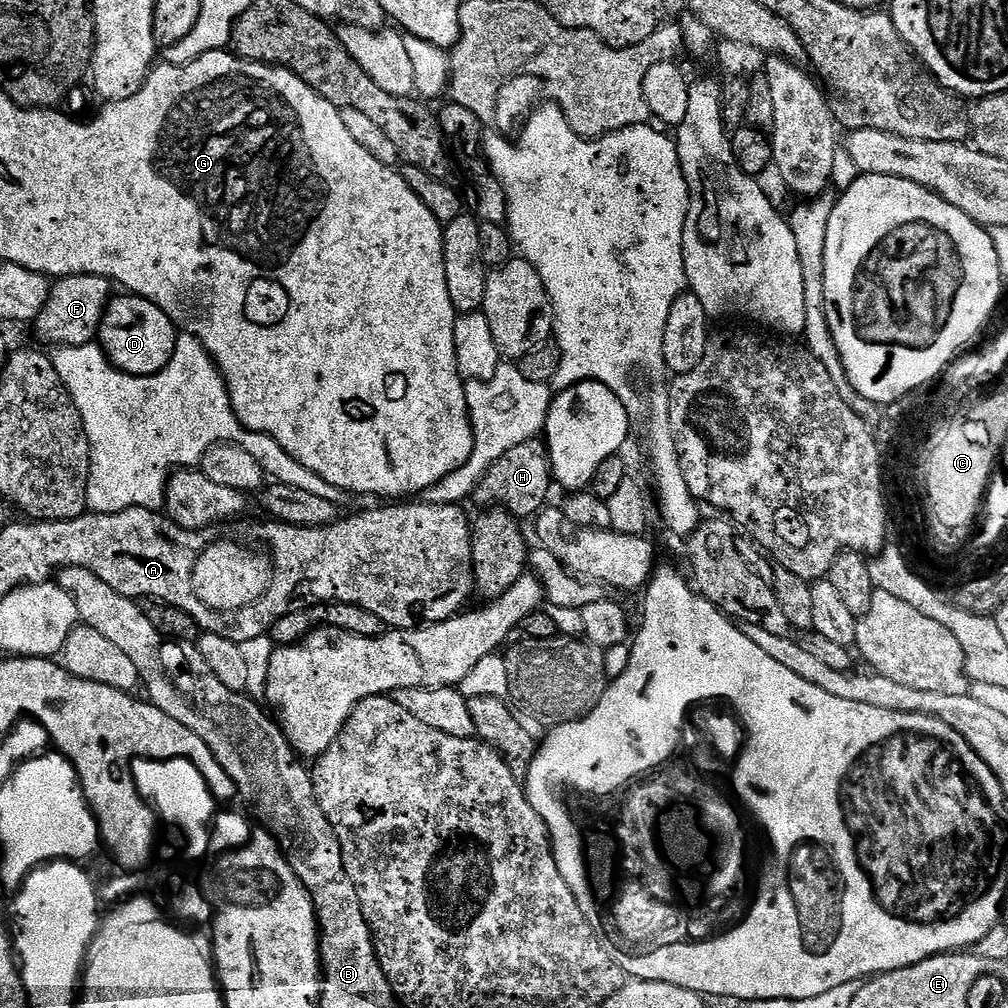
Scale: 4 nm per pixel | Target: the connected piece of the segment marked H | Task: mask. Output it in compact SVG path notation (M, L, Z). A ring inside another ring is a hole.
M539 439L525 441L515 446L504 457L498 458L479 480L474 500L482 506L499 506L516 518L535 517L545 507L548 487L553 487L552 465L548 458L548 449ZM540 442L540 444L539 444Z

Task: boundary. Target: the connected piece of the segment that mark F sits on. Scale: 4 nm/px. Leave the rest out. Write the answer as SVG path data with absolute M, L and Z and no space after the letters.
M82 274L57 279L52 285L46 306L34 322L37 334L48 344L64 344L65 349L93 343L100 331L100 323L104 321L104 309L113 295L112 288L113 281L104 276Z

